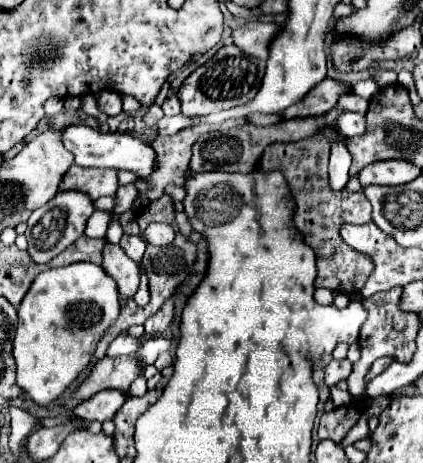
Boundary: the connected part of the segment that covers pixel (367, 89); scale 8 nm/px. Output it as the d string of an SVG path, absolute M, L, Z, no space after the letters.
M368 78L368 80L360 80L360 82L352 84L352 90L360 96L372 96L378 90L378 84L376 84L376 80Z

